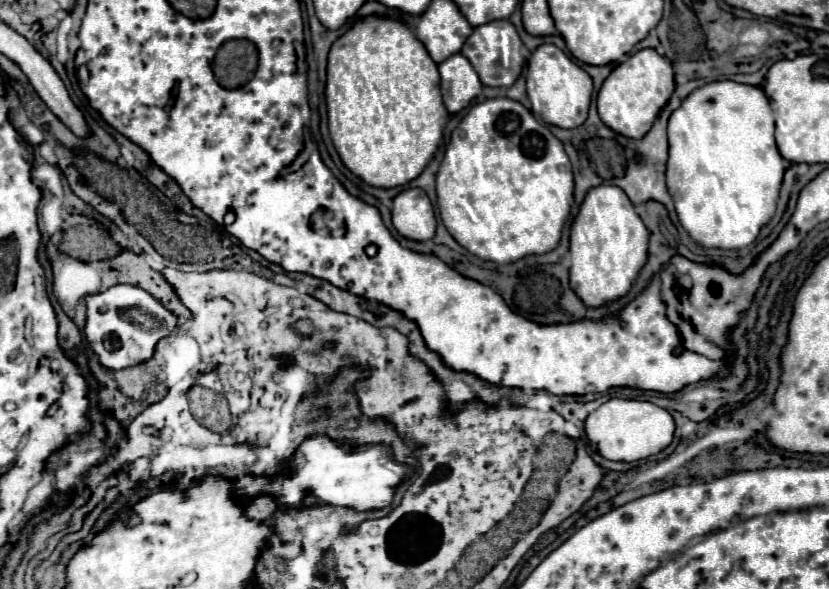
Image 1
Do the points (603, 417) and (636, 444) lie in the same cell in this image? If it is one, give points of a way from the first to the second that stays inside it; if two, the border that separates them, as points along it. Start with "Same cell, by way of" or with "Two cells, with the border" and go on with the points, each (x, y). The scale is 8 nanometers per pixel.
Same cell, by way of (622, 429)

